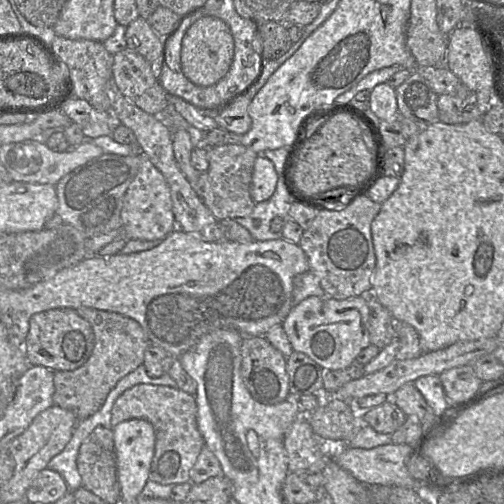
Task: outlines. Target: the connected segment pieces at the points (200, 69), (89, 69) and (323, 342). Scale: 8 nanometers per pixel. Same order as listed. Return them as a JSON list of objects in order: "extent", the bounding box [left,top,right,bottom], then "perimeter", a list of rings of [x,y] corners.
[{"extent":[181,16,234,86],"perimeter":[[[215,16],[197,19],[186,31],[181,45],[181,71],[193,84],[211,86],[228,72],[234,55],[234,40],[229,26]]]},{"extent":[50,35,114,112],"perimeter":[[[56,35],[50,45],[53,54],[66,68],[69,96],[84,99],[97,110],[111,112],[106,85],[113,76],[114,57],[105,49],[102,42],[84,39],[70,40]]]},{"extent":[282,296,370,369],"perimeter":[[[310,296],[295,305],[282,327],[292,348],[313,359],[323,369],[347,369],[370,342],[370,309],[364,296],[338,300],[329,296]]]}]

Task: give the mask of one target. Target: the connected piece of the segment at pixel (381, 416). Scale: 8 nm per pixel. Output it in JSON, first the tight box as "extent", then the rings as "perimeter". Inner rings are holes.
{"extent":[361,394,407,434],"perimeter":[[[387,394],[386,402],[361,413],[361,423],[382,434],[393,434],[406,419],[407,415],[395,403],[394,394]]]}

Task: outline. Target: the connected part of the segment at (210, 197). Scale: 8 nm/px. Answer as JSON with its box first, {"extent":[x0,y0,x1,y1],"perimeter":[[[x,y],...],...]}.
{"extent":[195,144,258,220],"perimeter":[[[242,144],[217,145],[217,146],[212,146],[208,148],[209,167],[205,172],[200,172],[199,178],[195,184],[195,192],[197,193],[199,198],[202,200],[204,205],[211,211],[211,213],[217,220],[235,219],[237,217],[247,217],[251,215],[254,205],[255,205],[255,202],[253,201],[251,197],[251,180],[252,180],[252,174],[253,174],[253,166],[254,166],[254,162],[257,156],[258,156],[258,153],[256,153],[255,151],[253,151],[252,149],[246,146],[243,146]]]}

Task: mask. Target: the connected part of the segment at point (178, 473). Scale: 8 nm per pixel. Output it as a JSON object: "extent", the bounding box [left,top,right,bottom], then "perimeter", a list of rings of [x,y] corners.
{"extent":[111,384,205,485],"perimeter":[[[138,384],[126,390],[115,401],[111,427],[132,419],[143,419],[151,423],[156,441],[149,480],[162,485],[179,485],[190,482],[190,471],[205,446],[198,429],[197,413],[196,396],[178,387]]]}

